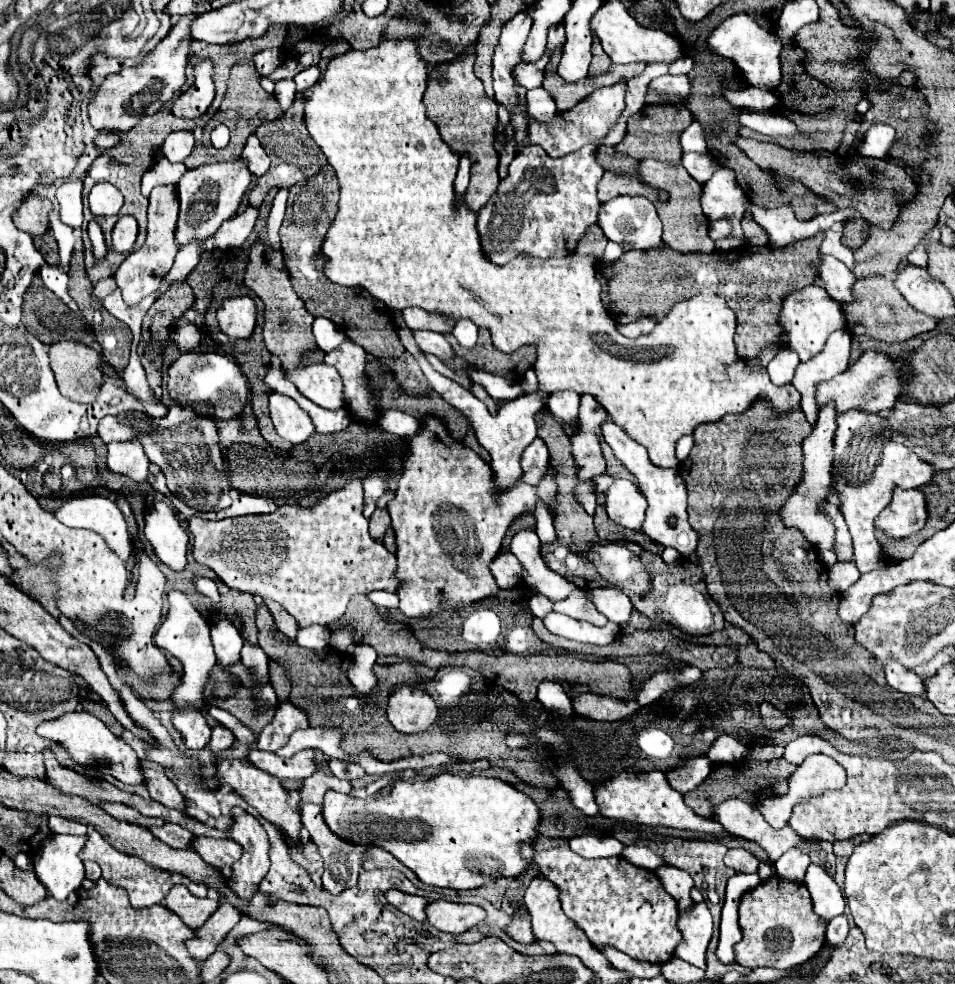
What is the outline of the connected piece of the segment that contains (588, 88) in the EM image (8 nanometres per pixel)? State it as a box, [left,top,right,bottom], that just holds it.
[544,54,596,112]

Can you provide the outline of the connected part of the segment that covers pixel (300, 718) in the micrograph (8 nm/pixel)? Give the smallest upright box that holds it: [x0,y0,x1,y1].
[256,700,310,752]

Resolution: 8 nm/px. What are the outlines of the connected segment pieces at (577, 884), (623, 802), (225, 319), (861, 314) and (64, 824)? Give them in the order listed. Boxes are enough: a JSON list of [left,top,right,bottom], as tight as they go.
[[522,846,682,964],[594,772,726,834],[218,296,256,338],[844,276,936,344],[48,816,88,836]]

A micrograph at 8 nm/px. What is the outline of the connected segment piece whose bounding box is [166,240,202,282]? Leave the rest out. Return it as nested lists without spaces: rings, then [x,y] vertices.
[[[196,240],[192,244],[186,244],[184,248],[180,248],[172,270],[166,274],[166,280],[168,282],[186,280],[186,276],[192,272],[192,268],[200,262],[200,252],[202,252],[202,244]]]

